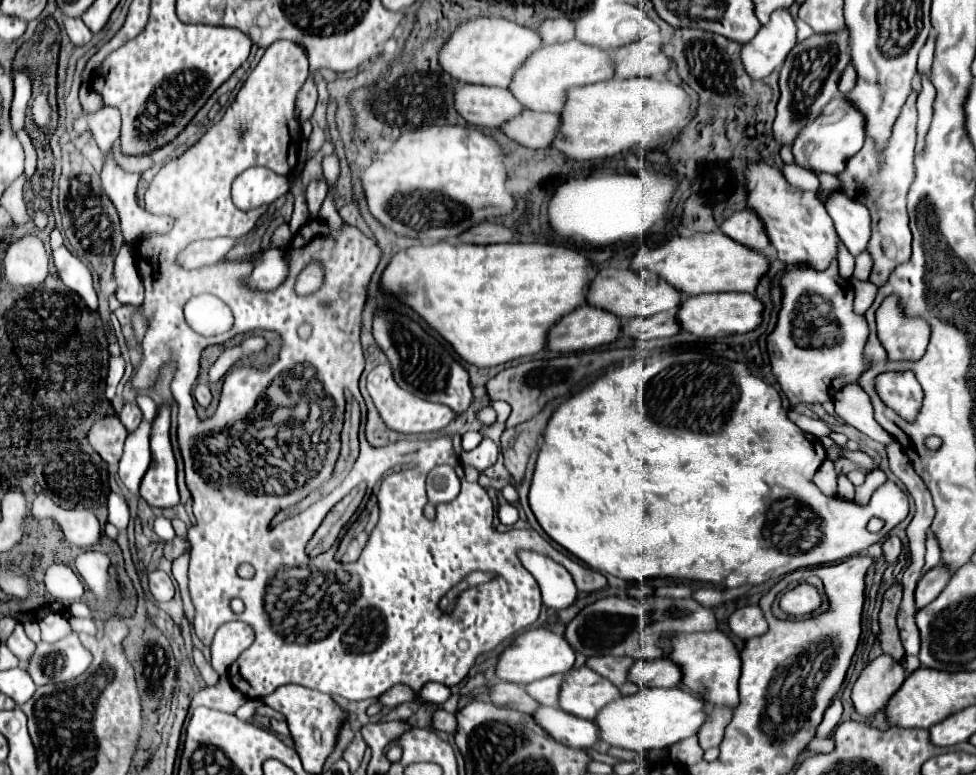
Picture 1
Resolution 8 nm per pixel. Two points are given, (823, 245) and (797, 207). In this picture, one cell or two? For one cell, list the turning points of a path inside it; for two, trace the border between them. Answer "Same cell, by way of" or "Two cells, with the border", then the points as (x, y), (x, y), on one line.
Same cell, by way of (804, 239)

